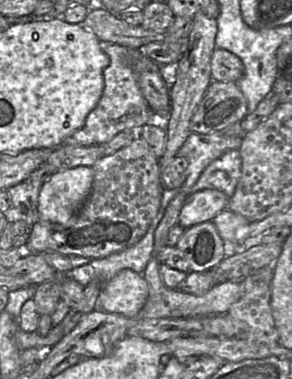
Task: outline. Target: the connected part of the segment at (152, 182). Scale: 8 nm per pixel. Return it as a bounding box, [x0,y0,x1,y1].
[26,139,164,259]

